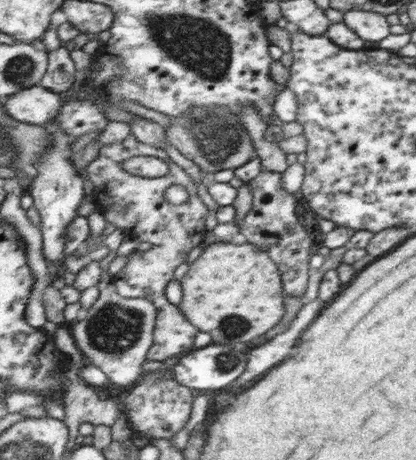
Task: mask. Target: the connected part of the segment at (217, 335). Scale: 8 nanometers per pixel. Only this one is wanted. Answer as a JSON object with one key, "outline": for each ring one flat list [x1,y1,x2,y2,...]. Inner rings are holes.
{"outline":[[244,241,215,242,203,250,205,252,198,256,199,260,191,264,191,270,180,280,183,296,179,303,183,314,201,332,209,332,217,345,234,345,236,342,251,342,257,336,267,334,273,326,281,322,287,306,287,295,284,292,280,268,268,252,260,246]]}

